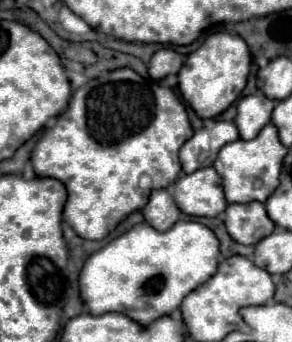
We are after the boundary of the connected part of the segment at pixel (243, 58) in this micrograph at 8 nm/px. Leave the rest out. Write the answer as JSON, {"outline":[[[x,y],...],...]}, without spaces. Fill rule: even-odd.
{"outline":[[[230,32],[210,34],[204,40],[204,44],[188,56],[186,64],[178,72],[178,80],[180,80],[178,88],[182,98],[192,106],[192,110],[202,120],[220,116],[244,90],[250,72],[250,60],[252,60],[250,50],[238,34],[230,34]]]}

